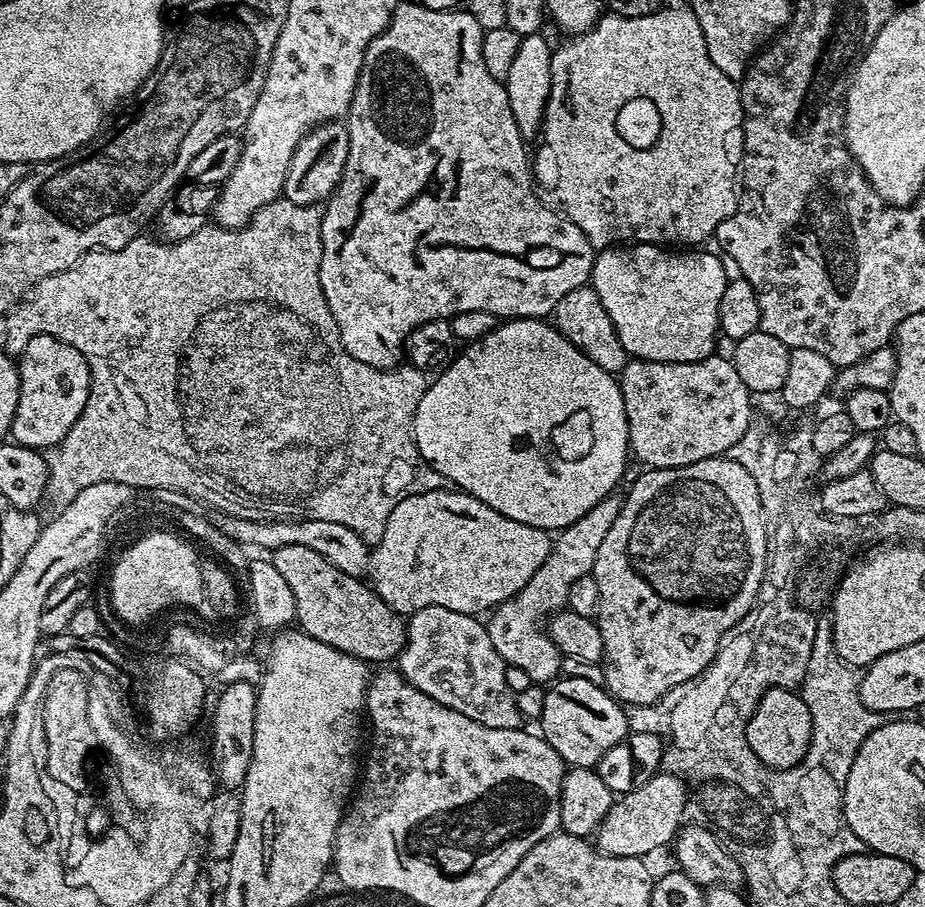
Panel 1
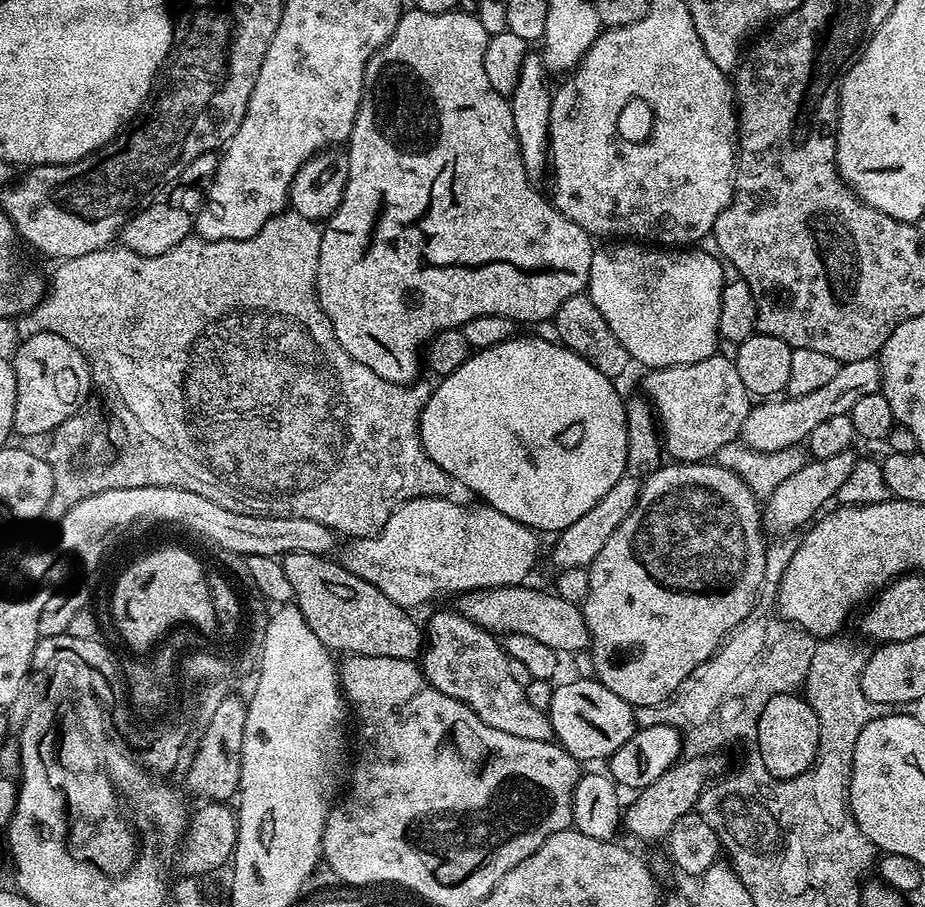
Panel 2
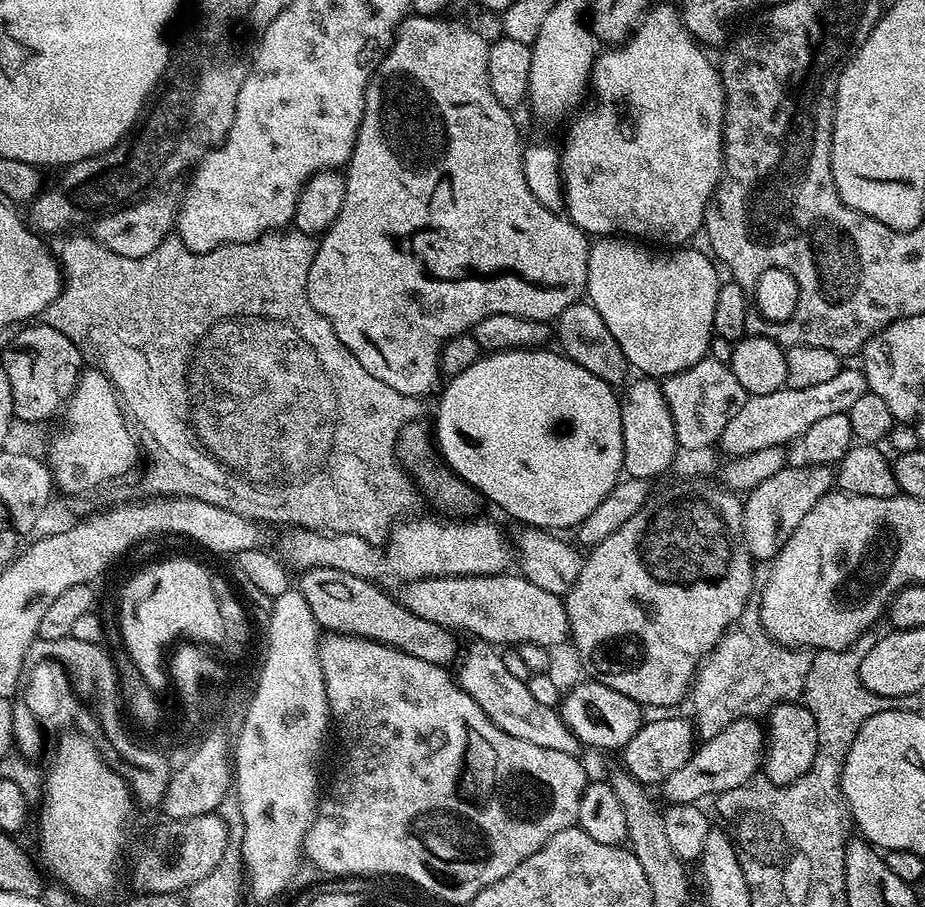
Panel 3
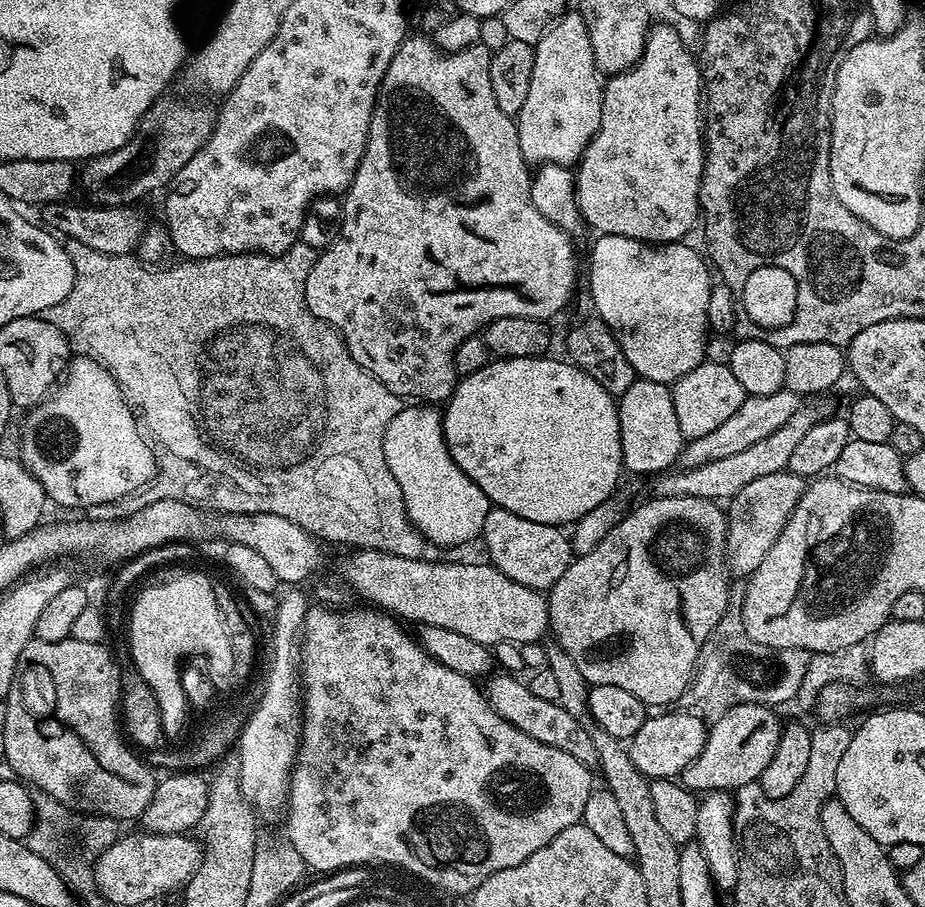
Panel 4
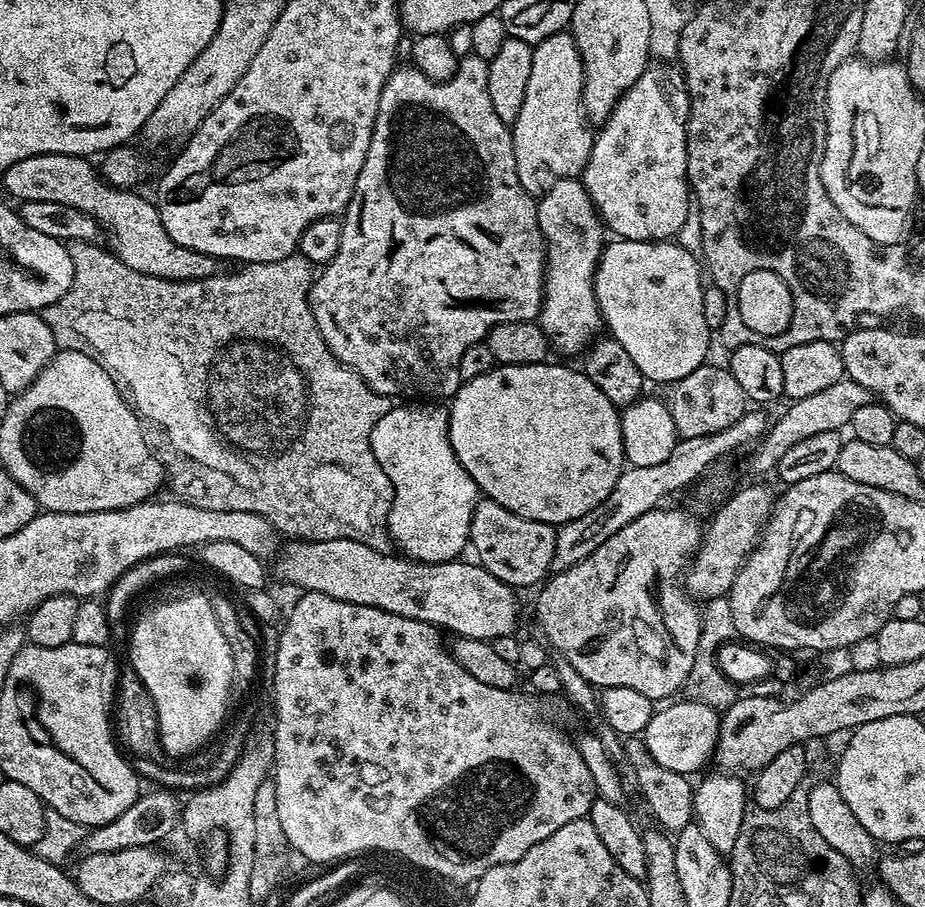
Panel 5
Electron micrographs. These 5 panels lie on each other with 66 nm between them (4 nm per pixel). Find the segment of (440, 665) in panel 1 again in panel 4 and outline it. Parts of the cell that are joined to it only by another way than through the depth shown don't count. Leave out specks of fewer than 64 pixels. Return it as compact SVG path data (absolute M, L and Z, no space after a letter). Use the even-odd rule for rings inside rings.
M512 674L493 675L487 684L486 695L490 706L499 716L506 718L506 722L522 730L522 734L530 734L530 738L538 742L546 742L548 746L554 746L558 750L566 750L566 754L578 758L578 762L582 762L587 768L597 767L598 754L594 750L589 725L578 722L578 718L571 714L566 714L559 702L545 702L542 698L534 698L527 683Z

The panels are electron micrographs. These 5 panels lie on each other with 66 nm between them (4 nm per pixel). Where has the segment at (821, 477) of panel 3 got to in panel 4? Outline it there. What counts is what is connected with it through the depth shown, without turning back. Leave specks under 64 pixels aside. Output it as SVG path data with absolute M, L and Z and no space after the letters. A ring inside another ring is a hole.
M790 471L766 474L762 478L754 478L738 490L738 494L731 497L727 505L728 518L728 542L726 545L726 563L729 573L733 577L747 578L752 571L770 554L770 546L778 542L778 534L786 526L786 522L792 517L792 511L800 495L806 487L805 477L795 476Z

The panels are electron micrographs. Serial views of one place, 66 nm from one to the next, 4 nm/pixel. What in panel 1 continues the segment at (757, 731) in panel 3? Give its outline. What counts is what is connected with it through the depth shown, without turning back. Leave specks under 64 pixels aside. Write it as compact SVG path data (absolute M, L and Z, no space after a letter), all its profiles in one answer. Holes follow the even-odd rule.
M663 770L642 786L625 792L613 803L600 829L594 834L594 843L600 851L611 856L638 856L648 858L651 852L673 843L685 823L684 811L690 808L690 789L678 776Z

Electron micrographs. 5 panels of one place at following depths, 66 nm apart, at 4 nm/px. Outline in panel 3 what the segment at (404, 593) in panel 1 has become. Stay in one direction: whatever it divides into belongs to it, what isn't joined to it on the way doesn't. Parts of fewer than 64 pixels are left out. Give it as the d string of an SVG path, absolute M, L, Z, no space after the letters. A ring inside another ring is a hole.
M428 516L421 520L405 519L392 529L383 546L358 538L358 534L325 534L293 527L289 531L292 533L281 542L278 552L292 570L342 570L388 588L435 576L493 576L509 571L508 563L513 563L514 548L498 525L488 520L468 520L472 518L444 519L448 520L431 520Z

